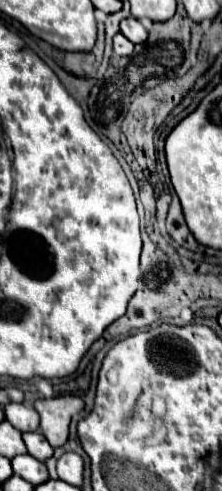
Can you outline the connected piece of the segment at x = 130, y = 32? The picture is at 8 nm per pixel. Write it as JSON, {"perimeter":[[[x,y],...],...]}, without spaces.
{"perimeter":[[[127,17],[121,21],[121,33],[131,41],[131,43],[145,43],[147,39],[147,29],[141,25],[139,19]]]}

